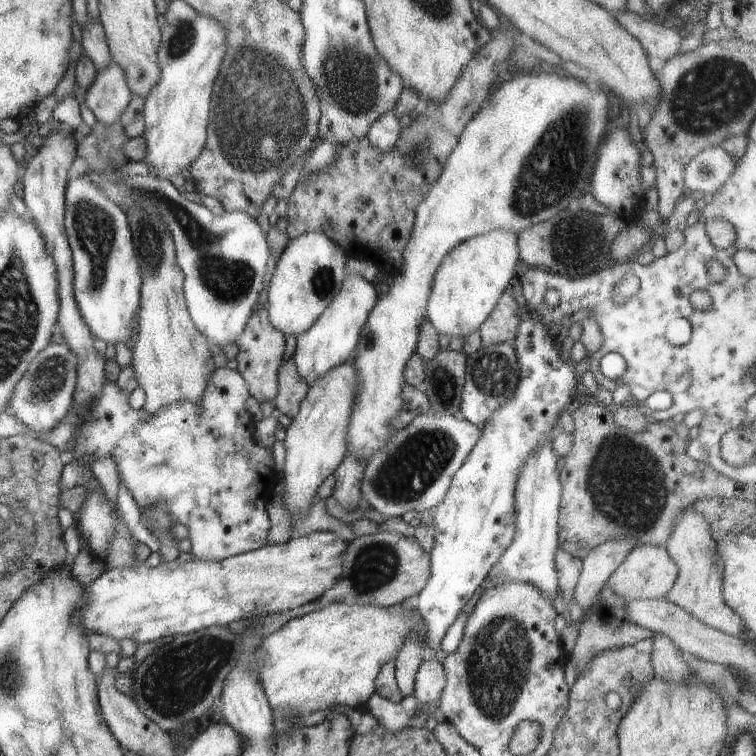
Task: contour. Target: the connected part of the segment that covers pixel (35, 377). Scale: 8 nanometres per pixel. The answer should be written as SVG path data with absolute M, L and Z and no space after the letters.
M51 343L46 346L30 364L24 376L16 382L14 394L10 398L11 414L16 416L22 424L36 432L46 432L58 426L64 416L73 408L74 388L76 388L76 372L78 372L78 358L70 352L68 344Z

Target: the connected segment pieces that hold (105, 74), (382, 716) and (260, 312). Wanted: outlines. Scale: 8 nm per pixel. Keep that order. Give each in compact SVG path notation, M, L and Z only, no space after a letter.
M110 60L104 70L97 72L90 88L81 95L81 99L102 124L119 122L131 99L130 88L124 76L124 70Z
M376 692L366 702L368 711L384 730L396 732L412 726L412 717L420 710L414 696L403 698L399 703L390 702Z
M262 304L254 306L242 334L234 340L239 353L236 356L237 370L242 375L248 386L248 392L256 398L258 404L266 404L276 398L278 392L278 368L280 368L284 356L285 338L282 332L270 324L267 306Z

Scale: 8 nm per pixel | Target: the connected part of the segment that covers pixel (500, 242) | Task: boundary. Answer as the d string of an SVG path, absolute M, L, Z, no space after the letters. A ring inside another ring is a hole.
M502 228L474 236L450 250L434 274L426 302L426 317L436 332L448 338L460 338L479 330L502 293L510 290L510 280L519 256L514 234Z

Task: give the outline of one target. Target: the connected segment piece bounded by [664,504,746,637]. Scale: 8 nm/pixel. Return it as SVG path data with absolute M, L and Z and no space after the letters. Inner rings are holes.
M694 504L684 508L684 512L680 514L680 520L676 522L676 528L672 530L665 544L668 556L676 562L678 574L664 598L720 632L736 637L746 636L743 620L724 600L722 590L724 564L718 558L716 543L708 518L702 512L698 512Z

